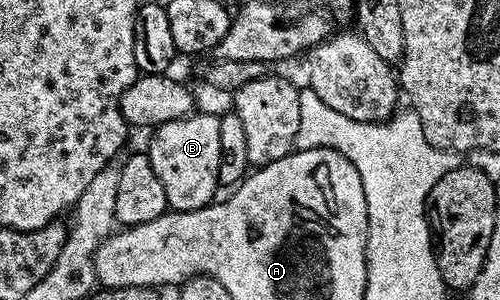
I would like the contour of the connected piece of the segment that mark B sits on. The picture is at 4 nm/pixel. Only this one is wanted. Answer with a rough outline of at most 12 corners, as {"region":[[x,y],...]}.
{"region":[[220,115],[160,124],[146,154],[173,211],[217,198]]}

